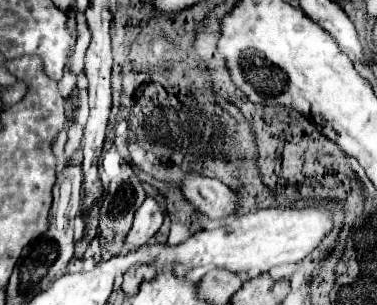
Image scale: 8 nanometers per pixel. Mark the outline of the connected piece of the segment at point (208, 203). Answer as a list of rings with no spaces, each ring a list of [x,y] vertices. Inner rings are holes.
[[[191,173],[191,177],[185,179],[181,187],[185,197],[209,219],[227,219],[237,213],[237,193],[219,179]]]

